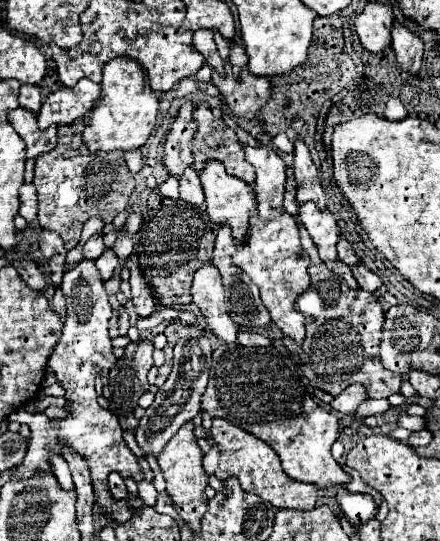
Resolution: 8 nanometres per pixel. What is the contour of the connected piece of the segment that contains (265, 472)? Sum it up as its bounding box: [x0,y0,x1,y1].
[211,420,317,510]

